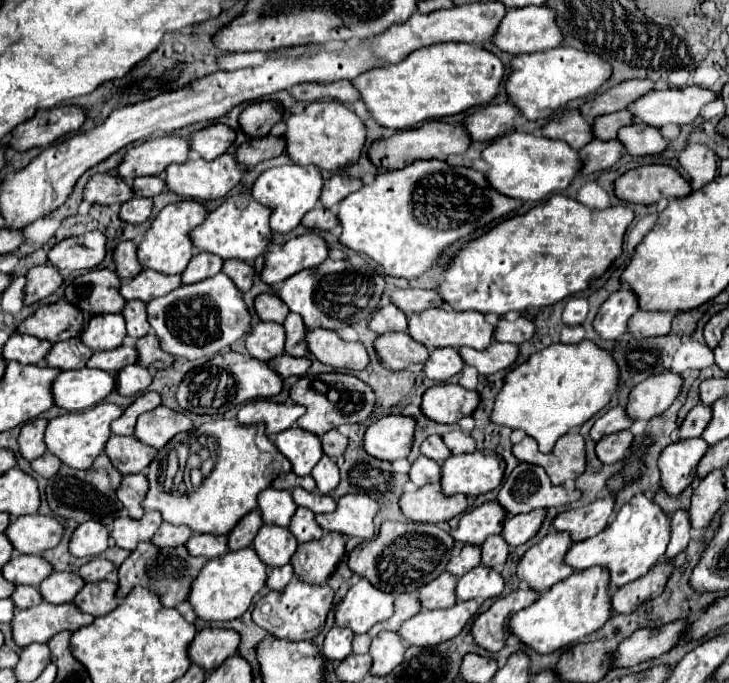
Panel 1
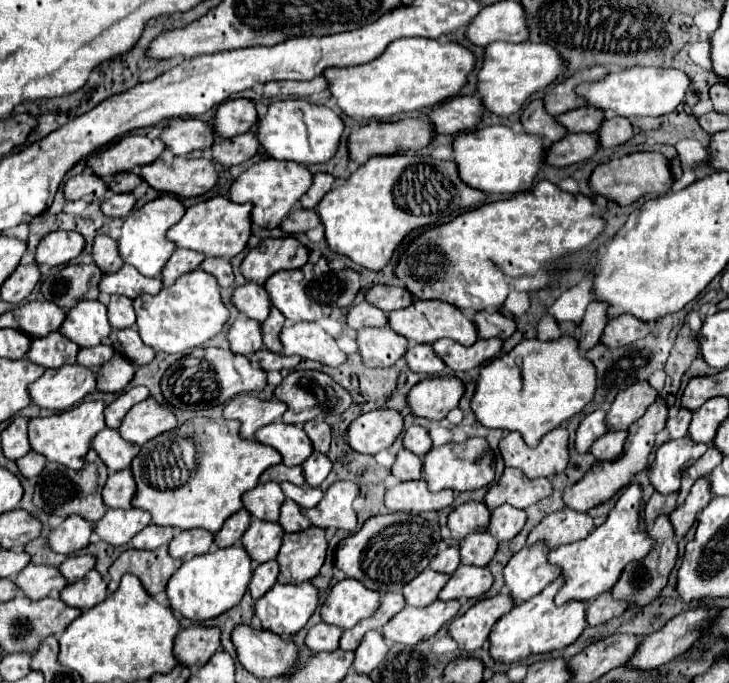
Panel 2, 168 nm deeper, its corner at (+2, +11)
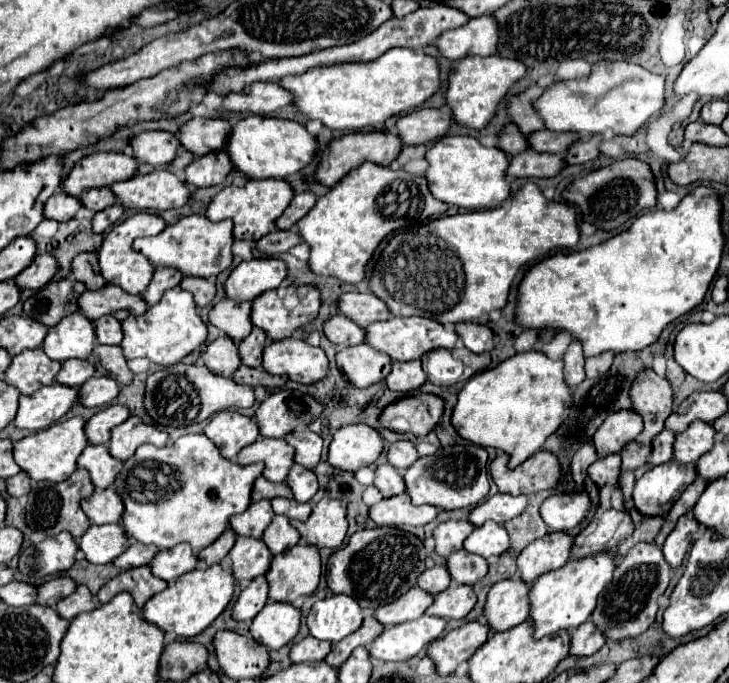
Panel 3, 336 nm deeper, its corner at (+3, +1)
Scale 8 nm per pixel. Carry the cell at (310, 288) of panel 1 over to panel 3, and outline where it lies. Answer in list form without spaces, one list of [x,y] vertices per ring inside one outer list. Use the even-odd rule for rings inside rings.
[[[280,286],[280,288],[268,290],[252,300],[250,322],[252,322],[252,326],[264,330],[266,338],[270,342],[274,342],[274,340],[290,338],[296,328],[312,322],[318,316],[318,310],[320,310],[320,296],[314,286],[286,286],[286,288]]]

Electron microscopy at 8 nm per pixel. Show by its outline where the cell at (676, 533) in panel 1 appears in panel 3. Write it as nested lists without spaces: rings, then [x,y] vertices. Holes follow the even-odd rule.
[[[640,542],[632,546],[616,566],[612,582],[604,588],[604,594],[600,594],[600,602],[592,612],[594,626],[612,642],[622,642],[646,632],[648,626],[656,620],[658,596],[664,594],[668,580],[670,566],[664,560],[662,550],[654,542]]]

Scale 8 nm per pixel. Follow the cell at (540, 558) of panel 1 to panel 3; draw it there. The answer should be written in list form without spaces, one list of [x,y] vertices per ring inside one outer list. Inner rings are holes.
[[[520,578],[494,584],[484,604],[484,620],[492,632],[504,632],[528,618],[530,586]]]

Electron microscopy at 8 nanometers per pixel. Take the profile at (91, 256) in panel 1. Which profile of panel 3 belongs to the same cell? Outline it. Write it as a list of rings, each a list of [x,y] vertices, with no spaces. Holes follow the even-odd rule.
[[[38,254],[32,260],[32,264],[14,278],[14,282],[22,290],[24,288],[38,290],[38,288],[42,288],[42,286],[46,286],[50,282],[50,278],[56,274],[56,270],[58,270],[58,262],[56,262],[56,258],[52,254]]]

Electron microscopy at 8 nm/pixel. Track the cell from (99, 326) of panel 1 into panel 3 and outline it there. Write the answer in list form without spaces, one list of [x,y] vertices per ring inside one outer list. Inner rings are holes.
[[[74,312],[68,314],[60,324],[52,326],[42,342],[44,354],[56,362],[64,362],[70,358],[86,360],[96,346],[94,322],[86,316]]]

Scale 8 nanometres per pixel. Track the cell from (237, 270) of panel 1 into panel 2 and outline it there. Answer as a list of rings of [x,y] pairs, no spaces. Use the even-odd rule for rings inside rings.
[[[209,256],[209,258],[205,258],[205,262],[201,264],[201,268],[203,268],[205,272],[213,274],[213,276],[217,278],[219,286],[223,286],[223,288],[231,286],[233,280],[235,280],[235,276],[233,276],[233,266],[231,266],[231,262],[225,260],[225,258]]]

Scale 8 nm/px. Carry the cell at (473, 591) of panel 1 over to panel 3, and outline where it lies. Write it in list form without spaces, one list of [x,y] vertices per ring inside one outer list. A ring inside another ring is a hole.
[[[450,584],[444,592],[434,596],[432,606],[428,606],[426,614],[428,616],[438,616],[444,620],[460,620],[466,618],[466,614],[474,608],[476,604],[476,594],[472,586],[466,584]]]

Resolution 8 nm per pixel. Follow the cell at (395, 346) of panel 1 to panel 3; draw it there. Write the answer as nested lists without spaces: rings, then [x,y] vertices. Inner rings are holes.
[[[366,344],[348,346],[336,352],[336,364],[344,378],[354,384],[356,388],[368,388],[380,380],[390,370],[390,358],[372,350]]]

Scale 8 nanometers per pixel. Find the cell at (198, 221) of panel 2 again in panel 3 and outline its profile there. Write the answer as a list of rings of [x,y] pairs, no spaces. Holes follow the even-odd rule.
[[[204,214],[180,218],[174,226],[166,226],[158,236],[136,238],[134,250],[142,252],[154,268],[176,268],[184,276],[212,278],[232,264],[232,220],[210,222]]]

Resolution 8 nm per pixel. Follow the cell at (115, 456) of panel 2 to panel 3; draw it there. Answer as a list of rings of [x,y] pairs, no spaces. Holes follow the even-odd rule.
[[[94,444],[86,446],[76,462],[78,462],[78,468],[84,468],[90,474],[90,480],[98,490],[108,488],[124,466],[120,460],[108,454],[106,446],[94,446]]]

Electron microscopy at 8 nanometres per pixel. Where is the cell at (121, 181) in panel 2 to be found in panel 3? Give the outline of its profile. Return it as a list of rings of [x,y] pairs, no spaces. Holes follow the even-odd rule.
[[[92,188],[92,190],[84,190],[84,194],[80,194],[78,200],[84,208],[100,212],[114,204],[114,194],[108,188]]]

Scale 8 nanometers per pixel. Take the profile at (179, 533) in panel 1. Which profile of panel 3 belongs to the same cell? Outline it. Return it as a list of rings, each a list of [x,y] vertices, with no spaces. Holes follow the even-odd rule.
[[[132,542],[128,546],[128,550],[114,560],[114,566],[118,566],[120,570],[130,570],[130,568],[146,566],[146,564],[152,562],[156,552],[158,552],[156,546],[144,546],[140,542]]]

